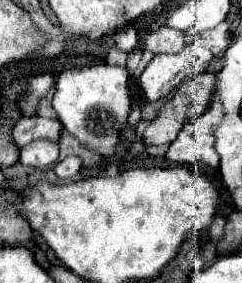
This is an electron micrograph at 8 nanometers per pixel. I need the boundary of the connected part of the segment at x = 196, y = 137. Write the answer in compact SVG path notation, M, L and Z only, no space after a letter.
M212 100L208 110L202 114L200 122L190 122L182 128L182 132L178 134L178 138L170 144L166 158L170 162L186 162L186 164L206 164L210 168L218 166L218 154L214 150L214 132L216 132L216 124L224 118L224 108L220 108L220 100Z

